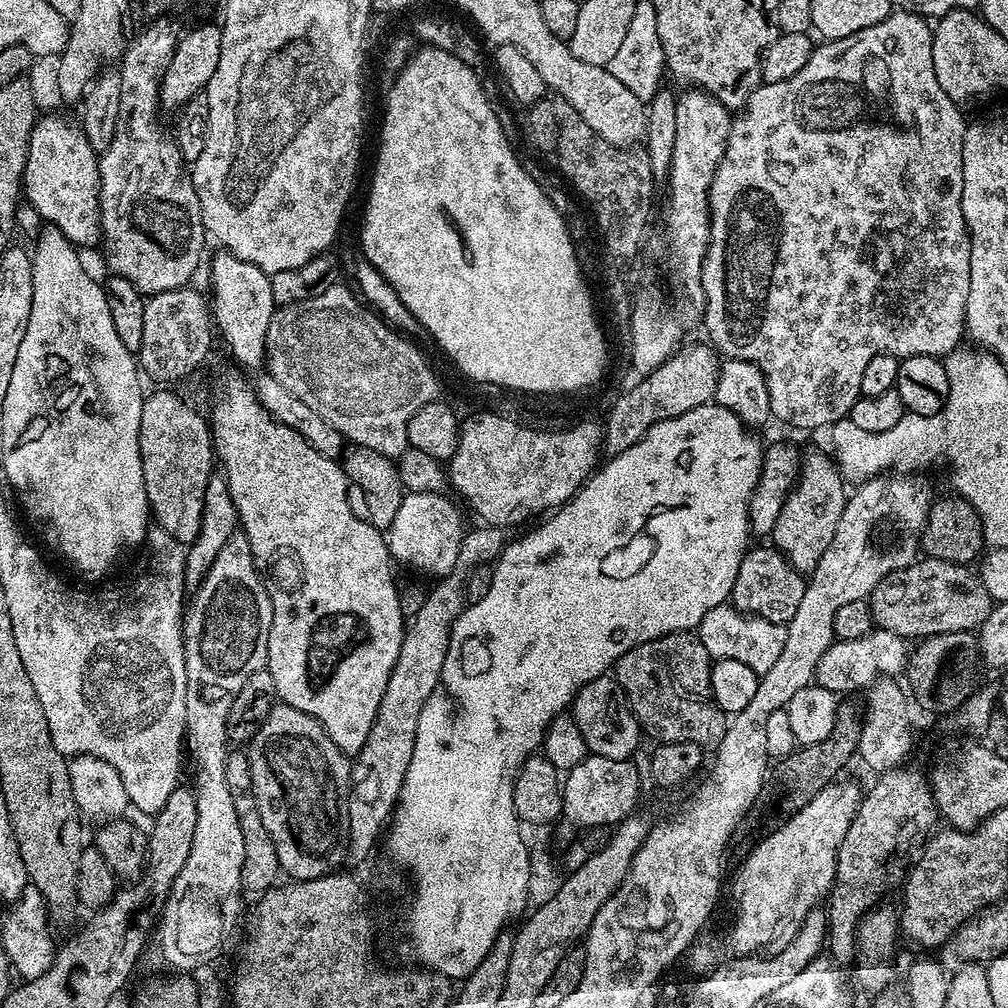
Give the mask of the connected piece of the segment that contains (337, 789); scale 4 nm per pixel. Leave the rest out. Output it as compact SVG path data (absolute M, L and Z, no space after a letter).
M283 702L273 703L260 729L248 741L246 751L258 814L262 814L262 823L270 830L281 873L293 881L316 880L329 875L330 868L324 863L342 859L344 844L346 848L350 840L350 809L346 799L350 783L349 757L334 746L324 727L313 716Z

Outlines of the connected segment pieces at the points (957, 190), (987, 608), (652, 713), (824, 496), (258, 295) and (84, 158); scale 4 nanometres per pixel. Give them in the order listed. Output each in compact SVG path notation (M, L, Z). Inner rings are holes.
M893 10L882 22L874 26L866 26L866 30L858 30L846 38L837 40L824 40L817 43L812 49L810 58L798 74L794 74L789 80L774 82L773 84L761 83L760 87L748 95L748 101L744 107L735 113L732 121L732 129L728 132L728 141L724 144L724 153L716 167L714 178L708 187L708 249L704 255L704 271L700 274L702 290L704 291L704 315L702 328L708 331L707 343L721 357L729 360L745 360L758 370L762 370L764 381L768 384L768 393L772 399L772 416L780 419L784 424L793 424L796 428L824 428L843 420L848 411L854 406L854 402L860 399L860 383L862 382L862 370L866 370L866 362L877 356L879 352L890 352L897 358L906 356L938 356L945 357L953 349L959 347L966 336L966 298L970 298L970 256L972 250L972 234L968 230L966 218L962 212L962 142L964 141L964 129L966 119L962 113L961 105L956 104L938 86L938 74L934 74L934 54L932 53L932 33L929 21L925 17L918 16L914 12ZM888 239L889 252L876 252L872 256L872 264L866 257L860 256L860 251L871 240Z
M931 558L917 559L916 563L887 576L873 590L870 597L871 604L873 625L890 634L898 634L909 642L926 636L937 636L943 632L972 632L979 629L982 622L986 622L994 607L994 601L990 598L986 586L971 567Z
M672 632L669 636L660 636L657 640L644 640L638 646L622 654L614 665L614 680L628 695L627 707L645 737L653 736L653 741L669 744L670 742L694 742L705 750L715 749L724 731L728 728L726 714L716 704L710 686L710 674L714 661L708 655L706 646L688 632Z
M825 452L803 453L800 474L785 498L778 522L770 533L771 543L783 552L788 565L801 574L811 574L818 566L826 546L834 542L838 518L842 518L842 510L850 495L849 489L844 489L846 481L835 459Z
M220 250L217 253L212 260L212 280L216 283L216 289L212 296L210 292L210 312L215 327L219 335L220 332L224 335L233 358L248 368L256 368L265 363L266 330L270 330L270 318L278 307L274 294L270 294L269 273L250 262L242 262L242 258L229 252Z
M64 116L37 119L28 143L22 192L41 221L55 226L71 244L101 243L100 161L79 123L71 124Z

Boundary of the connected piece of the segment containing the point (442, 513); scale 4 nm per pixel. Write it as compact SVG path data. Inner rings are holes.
M405 493L387 533L391 557L430 574L446 574L460 562L464 526L443 493Z

